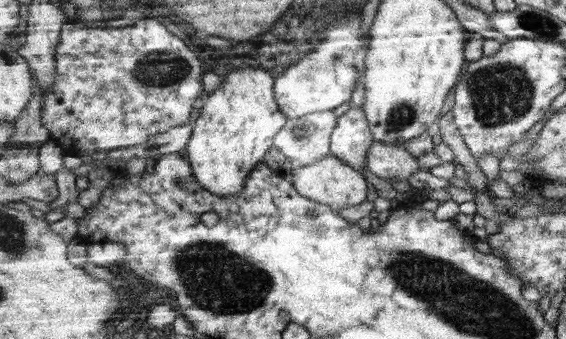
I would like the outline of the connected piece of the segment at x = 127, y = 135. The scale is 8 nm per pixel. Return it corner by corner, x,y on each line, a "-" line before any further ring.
159,20
119,30
87,28
72,21
62,29
55,54
58,73
44,96
42,120
65,155
143,144
157,134
192,122
193,108
207,95
203,61

